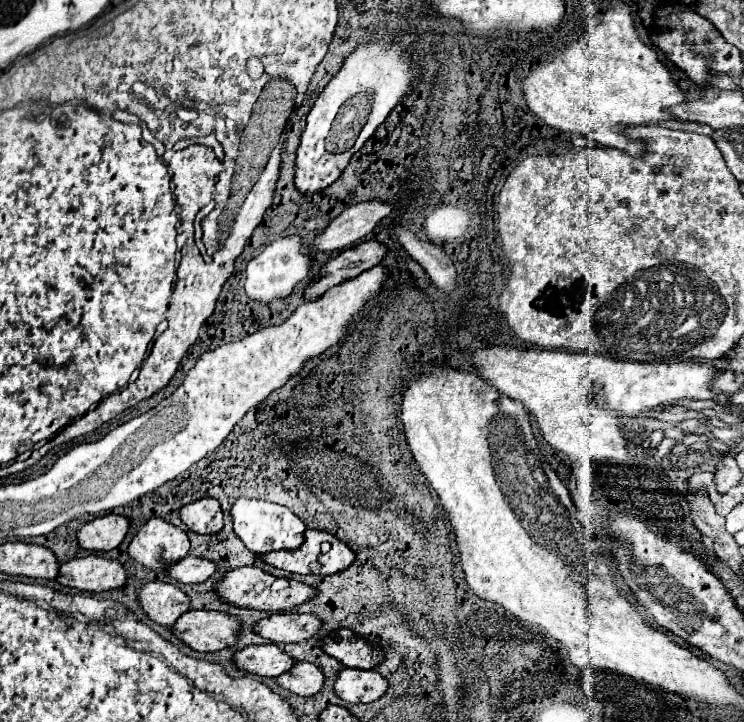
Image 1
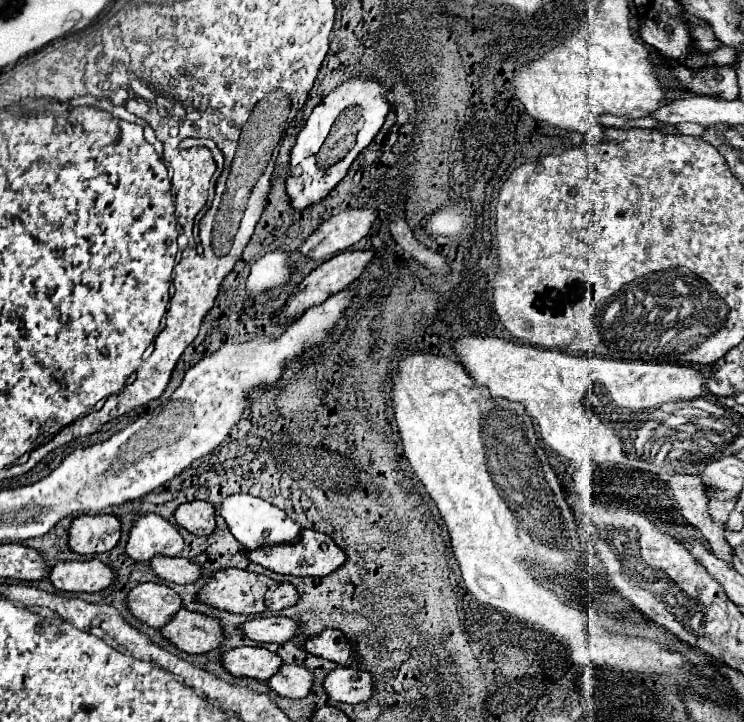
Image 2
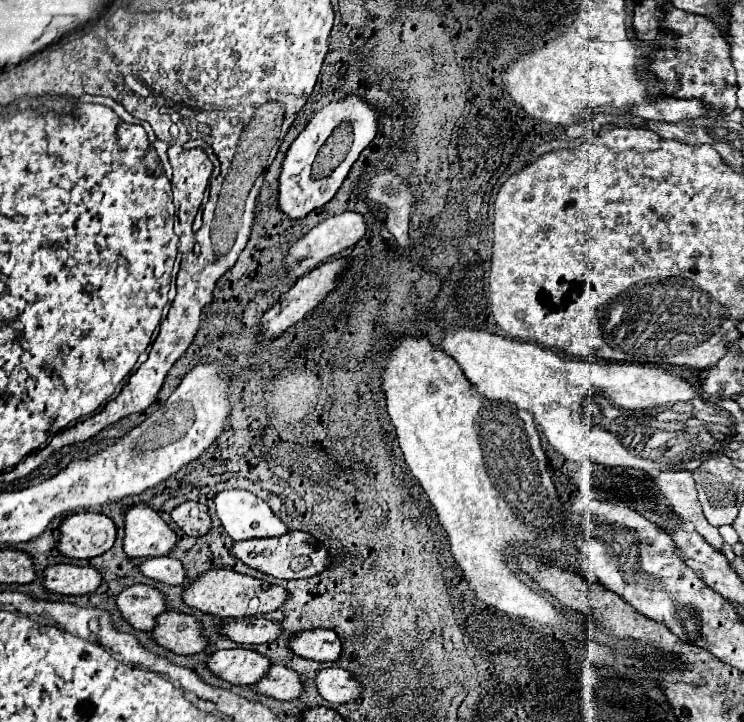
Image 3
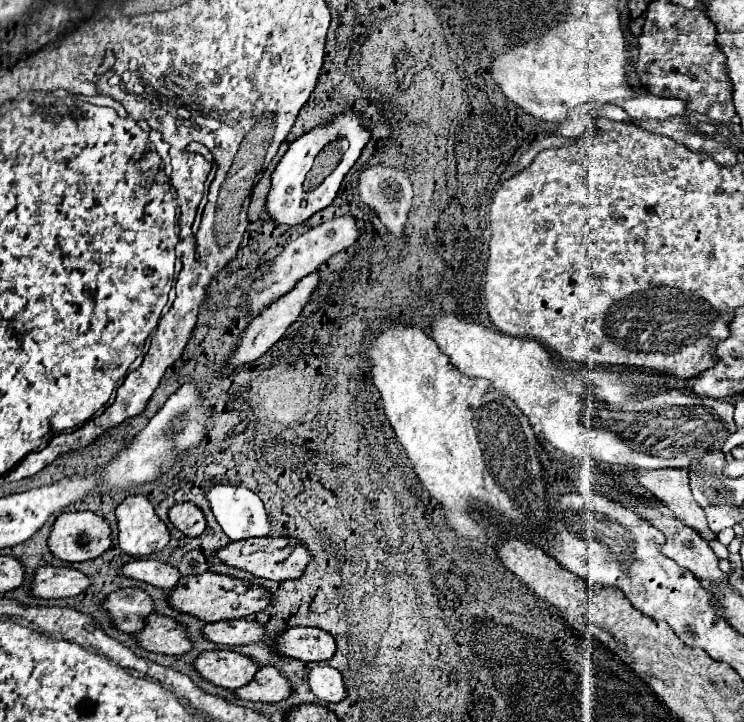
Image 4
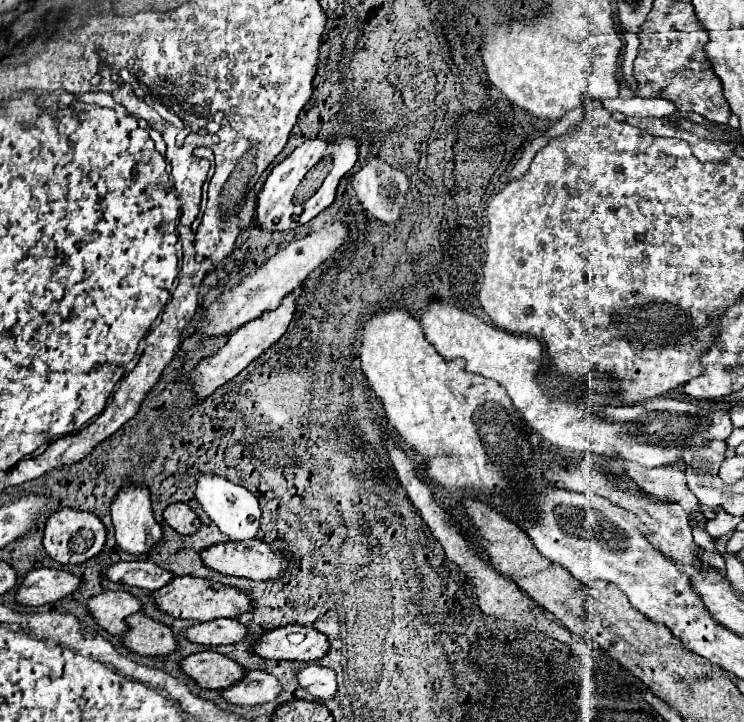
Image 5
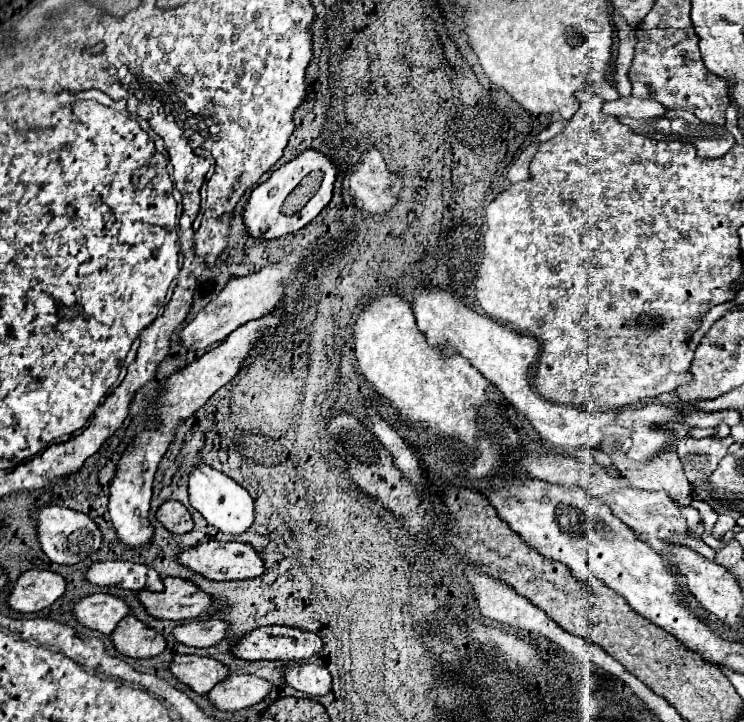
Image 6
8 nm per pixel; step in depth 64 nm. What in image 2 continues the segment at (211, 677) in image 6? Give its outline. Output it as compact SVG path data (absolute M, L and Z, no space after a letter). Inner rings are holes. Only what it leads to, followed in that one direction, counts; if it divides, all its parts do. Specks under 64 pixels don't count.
M234 648L220 654L222 666L236 678L268 680L280 666L280 656L268 652L266 648Z

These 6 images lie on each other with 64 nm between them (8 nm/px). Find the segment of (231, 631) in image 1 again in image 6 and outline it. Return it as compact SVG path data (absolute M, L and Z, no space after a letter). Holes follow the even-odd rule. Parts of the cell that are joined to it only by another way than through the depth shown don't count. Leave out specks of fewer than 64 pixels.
M126 616L118 622L116 630L110 634L114 648L122 656L130 658L150 658L166 648L166 640L152 628L146 628L134 616Z

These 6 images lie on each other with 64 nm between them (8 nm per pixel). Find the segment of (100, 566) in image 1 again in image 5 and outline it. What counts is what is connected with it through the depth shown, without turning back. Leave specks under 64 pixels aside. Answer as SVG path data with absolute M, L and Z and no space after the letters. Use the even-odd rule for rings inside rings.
M38 568L30 570L22 584L16 588L16 602L24 606L44 606L54 604L56 600L72 594L78 588L80 580L64 570L52 568Z

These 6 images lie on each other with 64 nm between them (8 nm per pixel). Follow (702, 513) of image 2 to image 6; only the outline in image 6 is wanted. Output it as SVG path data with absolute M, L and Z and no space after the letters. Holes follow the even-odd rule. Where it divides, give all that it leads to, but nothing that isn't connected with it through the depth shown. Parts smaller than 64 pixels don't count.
M670 444L662 450L648 462L630 460L620 450L612 450L610 458L614 468L630 482L630 486L644 490L664 490L680 506L688 506L692 502L692 486L684 476L676 448ZM662 450L670 450L670 454L664 454Z

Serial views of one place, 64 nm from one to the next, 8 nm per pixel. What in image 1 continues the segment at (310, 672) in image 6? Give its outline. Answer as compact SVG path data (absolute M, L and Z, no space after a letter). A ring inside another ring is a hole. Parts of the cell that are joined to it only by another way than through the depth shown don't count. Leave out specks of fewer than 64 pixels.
M342 668L334 680L334 692L338 698L350 704L374 702L386 692L386 680L376 670Z

